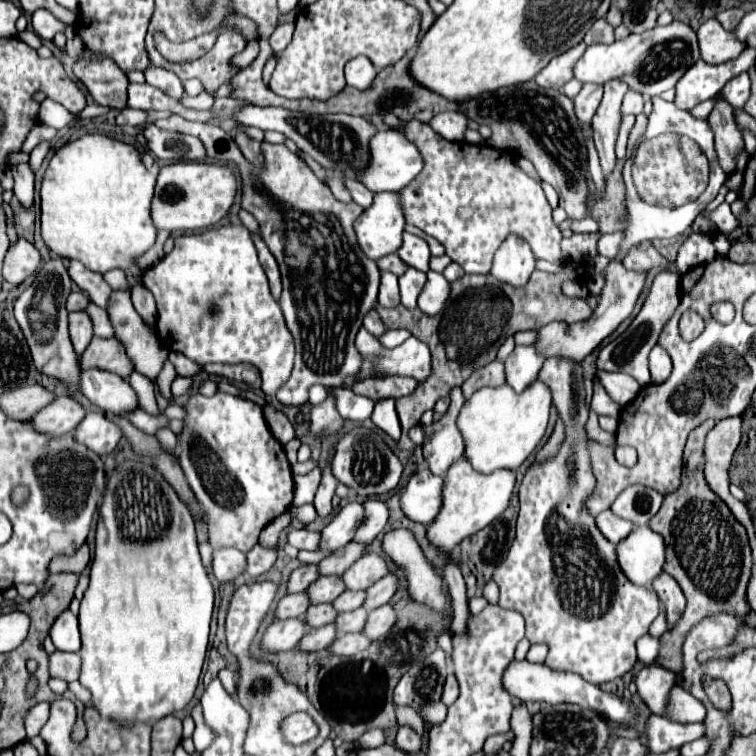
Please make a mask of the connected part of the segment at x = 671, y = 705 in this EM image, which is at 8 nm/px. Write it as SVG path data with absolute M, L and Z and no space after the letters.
M675 685L669 691L665 717L679 723L699 723L705 719L705 707L693 695L689 695L681 685Z

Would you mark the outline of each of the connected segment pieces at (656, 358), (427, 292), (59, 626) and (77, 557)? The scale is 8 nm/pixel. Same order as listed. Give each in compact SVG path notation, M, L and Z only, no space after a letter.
M659 345L653 347L649 355L649 369L651 369L651 381L653 383L663 383L671 375L671 357L667 351Z
M429 271L427 283L425 283L423 291L419 293L419 309L427 315L439 313L449 297L449 293L451 293L451 283L443 277L443 273Z
M69 609L63 611L51 627L51 639L59 651L79 651L81 639L79 639L77 615L71 613Z
M83 545L77 553L73 553L69 557L55 557L51 561L51 565L47 567L47 571L49 571L49 575L53 575L53 573L75 573L75 575L79 575L87 567L87 563L89 563L89 547Z

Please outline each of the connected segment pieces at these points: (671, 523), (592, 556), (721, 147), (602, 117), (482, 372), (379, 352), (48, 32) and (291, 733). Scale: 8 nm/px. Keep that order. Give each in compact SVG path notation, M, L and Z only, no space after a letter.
M707 419L703 421L697 429L693 429L689 433L687 445L685 445L685 455L683 455L683 483L681 487L667 495L663 499L663 509L659 509L659 513L649 521L651 531L663 535L665 541L665 565L663 569L679 583L679 587L683 589L685 597L687 597L687 609L683 613L683 619L679 621L679 625L675 625L673 629L669 629L667 633L663 633L659 637L661 647L659 647L659 659L653 661L653 665L659 665L663 669L669 671L681 671L681 645L685 639L685 633L697 623L701 621L705 615L711 615L715 611L727 611L727 613L735 613L735 615L745 615L749 605L747 605L747 583L749 583L749 575L751 575L751 547L747 541L747 533L745 527L735 521L735 517L731 515L731 511L727 509L727 505L723 501L719 501L719 497L707 487L705 477L703 477L703 441L705 435L713 429L715 421Z
M547 359L539 379L551 389L553 403L565 423L565 441L561 451L543 465L531 465L519 487L519 519L517 535L505 557L495 569L493 581L499 585L499 607L511 609L525 619L525 637L531 643L547 643L549 653L545 665L555 671L577 673L591 685L609 683L629 673L637 663L635 641L649 631L649 625L659 615L659 597L651 587L633 585L617 565L615 545L609 543L595 527L593 517L587 513L585 501L591 495L595 477L589 467L587 455L587 407L583 389L583 369L569 359Z
M721 97L715 101L713 111L707 117L711 131L715 135L715 151L725 173L735 171L735 153L743 149L743 137L735 125L733 109Z
M607 81L603 101L593 117L593 139L605 173L609 173L615 165L615 139L621 123L621 101L627 91L629 85L623 85L623 81Z
M491 361L489 365L477 369L465 383L463 383L463 395L469 399L477 389L481 387L499 387L505 383L503 375L503 363L501 361Z
M359 329L357 333L357 351L363 357L363 364L360 372L356 376L349 376L345 379L343 387L351 387L355 381L361 381L371 376L387 377L388 375L401 375L401 377L415 377L417 381L425 381L431 373L431 355L429 355L429 347L423 345L423 341L409 337L407 341L403 341L403 345L395 347L395 349L384 348L371 333L367 333L367 329Z
M45 9L35 11L31 17L33 17L33 19L31 19L33 29L35 29L35 33L37 33L41 39L51 41L53 35L59 33L59 31L65 31L69 37L73 37L73 27L61 23L59 19L55 19L55 17L53 17L49 11L45 11Z
M295 713L285 719L283 733L285 733L287 741L303 743L303 741L309 741L311 737L317 735L317 725L313 723L313 719L307 713Z

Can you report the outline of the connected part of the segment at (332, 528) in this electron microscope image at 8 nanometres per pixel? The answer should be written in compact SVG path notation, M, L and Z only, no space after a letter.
M353 501L341 507L341 511L331 519L331 523L321 531L321 541L317 553L315 551L299 551L298 559L302 564L315 564L319 563L323 557L327 557L335 551L345 547L357 527L363 521L363 505Z

